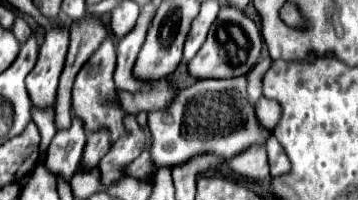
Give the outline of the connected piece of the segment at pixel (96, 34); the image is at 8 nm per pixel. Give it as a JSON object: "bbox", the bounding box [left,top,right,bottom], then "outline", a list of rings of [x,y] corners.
{"bbox":[55,17,109,129],"outline":[[[83,17],[79,21],[71,23],[71,43],[69,43],[69,53],[65,61],[65,69],[61,73],[59,81],[59,91],[57,91],[57,101],[55,101],[55,113],[57,113],[57,129],[69,127],[71,121],[71,87],[73,79],[83,67],[83,63],[97,51],[101,41],[109,35],[105,29],[105,23],[99,17]]]}

